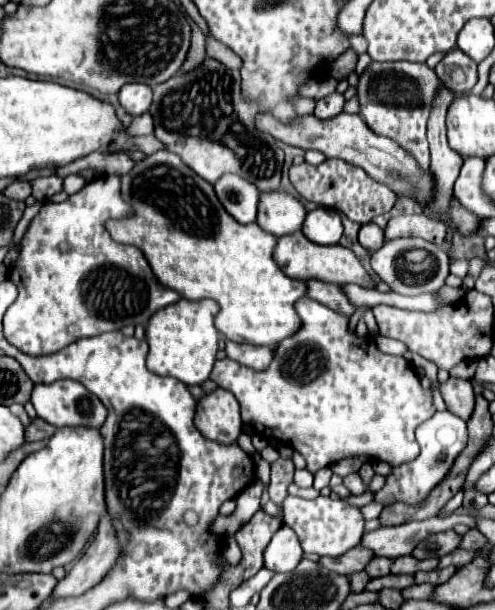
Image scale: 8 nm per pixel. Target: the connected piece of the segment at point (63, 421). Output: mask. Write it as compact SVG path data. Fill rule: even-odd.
M55 381L51 385L35 385L31 403L37 415L55 427L99 429L107 417L107 407L95 395L91 395L79 381Z

